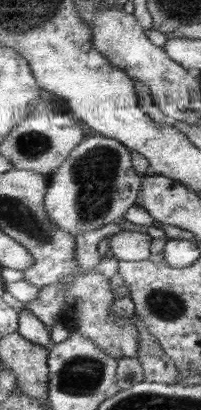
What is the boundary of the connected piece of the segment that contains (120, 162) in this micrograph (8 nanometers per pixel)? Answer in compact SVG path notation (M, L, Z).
M96 133L85 140L68 156L64 165L50 177L45 197L49 219L62 231L82 235L102 229L126 217L128 209L137 205L143 176L132 165L129 147L117 139Z

